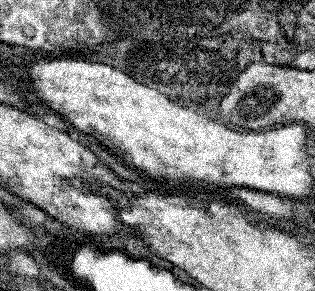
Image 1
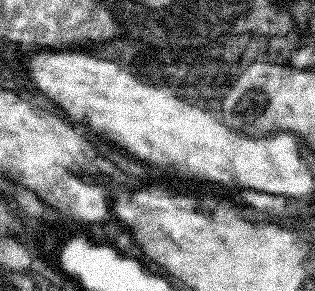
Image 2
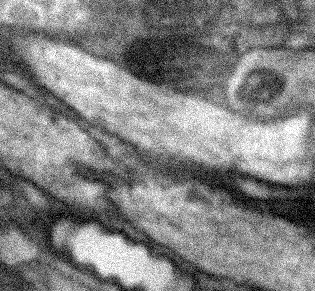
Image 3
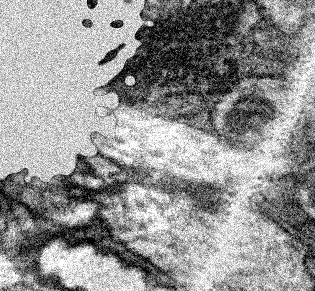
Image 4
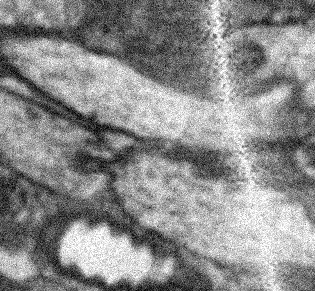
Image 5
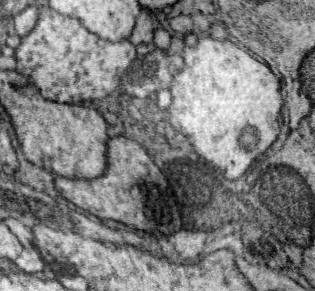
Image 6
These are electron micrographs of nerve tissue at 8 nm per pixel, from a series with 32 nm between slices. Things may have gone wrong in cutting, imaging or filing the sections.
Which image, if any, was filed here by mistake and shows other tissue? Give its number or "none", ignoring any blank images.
6

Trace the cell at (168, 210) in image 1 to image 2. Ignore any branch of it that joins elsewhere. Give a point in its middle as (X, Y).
(207, 243)

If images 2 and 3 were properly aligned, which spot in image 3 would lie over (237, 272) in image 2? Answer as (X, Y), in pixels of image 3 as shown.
(247, 256)

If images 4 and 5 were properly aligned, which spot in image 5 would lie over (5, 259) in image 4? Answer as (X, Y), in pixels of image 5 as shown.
(27, 252)

